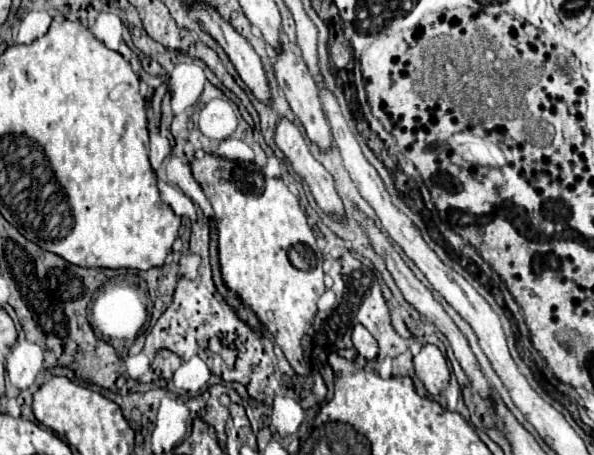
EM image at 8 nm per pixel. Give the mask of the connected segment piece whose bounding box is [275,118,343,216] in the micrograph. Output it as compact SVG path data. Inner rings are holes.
M279 118L275 124L275 144L291 162L293 170L309 184L319 208L327 214L337 212L343 216L343 204L337 196L331 174L311 156L301 132L287 118Z

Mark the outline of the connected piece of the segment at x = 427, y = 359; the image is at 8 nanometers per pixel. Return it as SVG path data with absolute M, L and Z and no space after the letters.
M425 344L421 352L413 358L415 374L425 384L425 390L431 396L439 396L449 382L449 366L441 350L433 344Z

